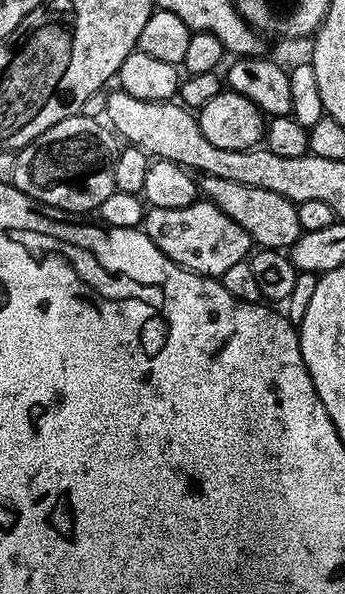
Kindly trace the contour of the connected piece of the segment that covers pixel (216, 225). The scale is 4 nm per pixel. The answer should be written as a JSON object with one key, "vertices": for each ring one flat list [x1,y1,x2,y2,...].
{"vertices":[[198,198,191,206,183,206,183,210,163,210,149,208,145,213,143,231,171,262,188,272,200,276,219,278,227,274,227,269,238,262,246,262,254,251,253,239,239,226,239,222,231,222,219,206,215,206,208,198]]}

